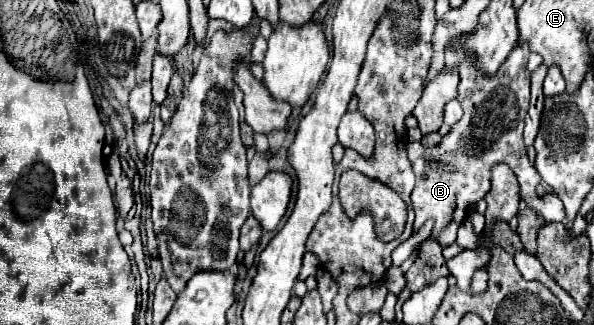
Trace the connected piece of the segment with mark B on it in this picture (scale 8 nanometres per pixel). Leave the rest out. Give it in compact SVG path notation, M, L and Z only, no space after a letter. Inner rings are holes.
M527 42L517 44L493 78L473 66L473 56L469 56L467 62L461 62L459 66L461 84L457 100L465 112L459 124L453 126L449 136L445 136L437 148L425 148L421 142L407 144L409 160L413 164L413 172L417 174L417 184L411 192L411 206L415 212L413 230L419 230L427 220L435 220L433 236L441 236L441 246L455 242L457 228L465 220L467 210L491 188L491 168L501 162L509 164L509 168L515 172L521 198L533 210L541 212L546 223L565 218L563 204L553 194L545 194L545 198L535 194L541 178L527 160L523 144L523 120L530 105L530 72L527 70L529 54L531 52Z

